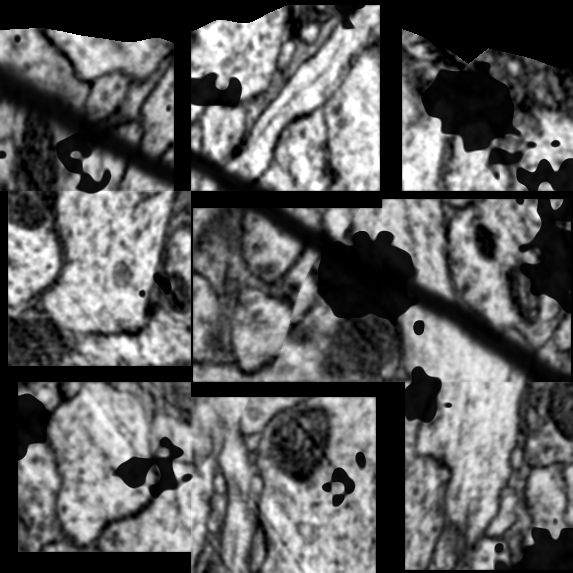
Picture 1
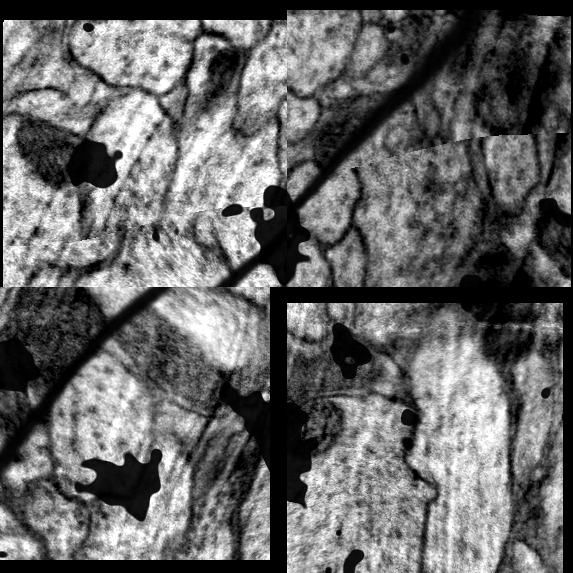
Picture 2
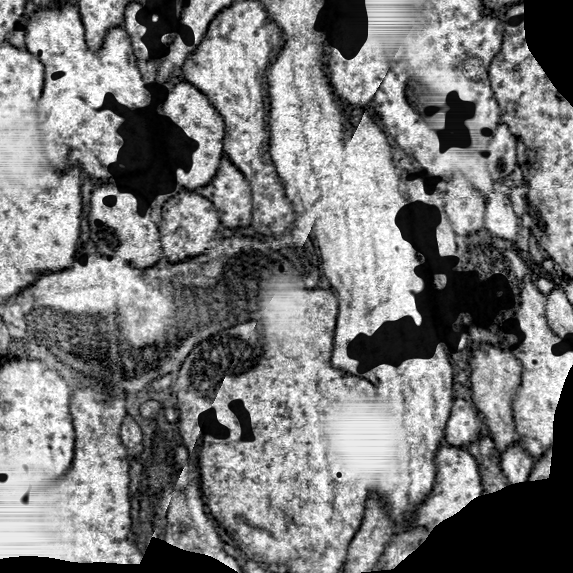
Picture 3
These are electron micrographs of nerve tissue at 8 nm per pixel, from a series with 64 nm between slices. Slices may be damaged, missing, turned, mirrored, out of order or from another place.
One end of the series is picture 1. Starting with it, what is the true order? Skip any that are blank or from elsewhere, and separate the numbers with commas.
1, 3, 2

